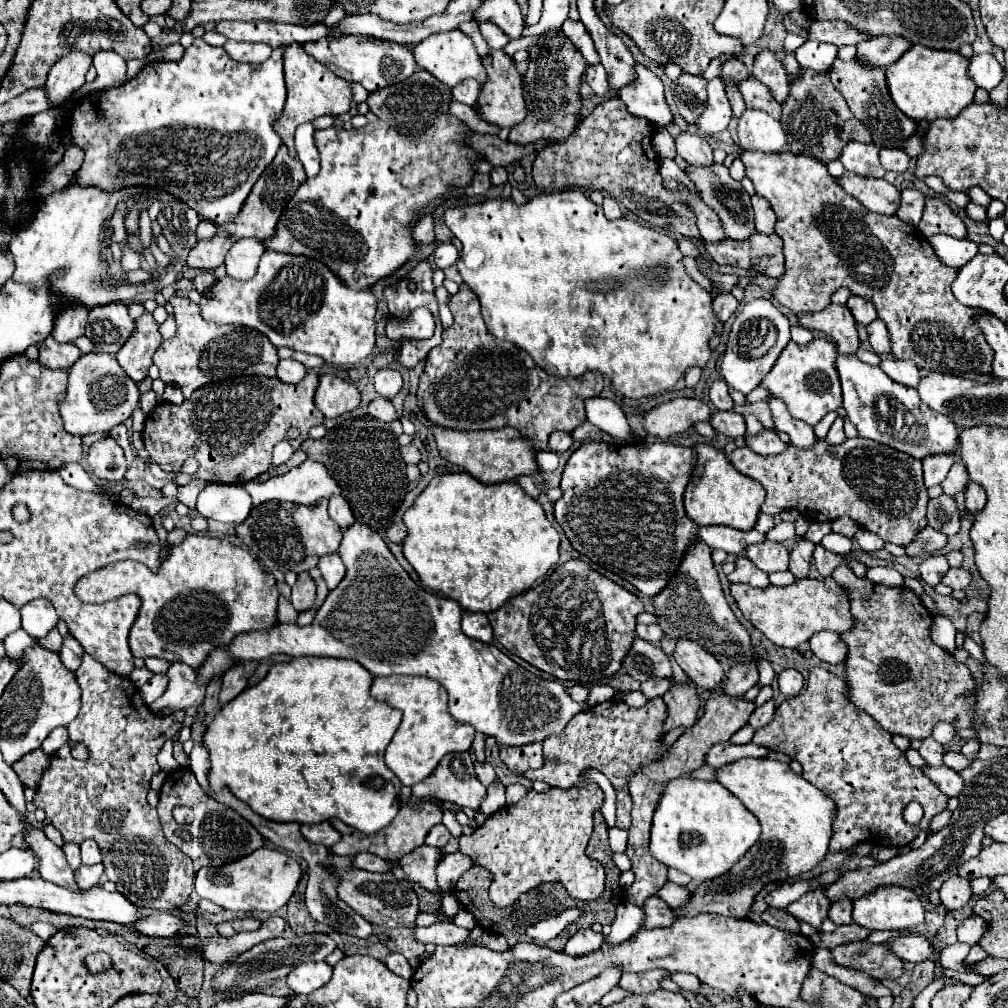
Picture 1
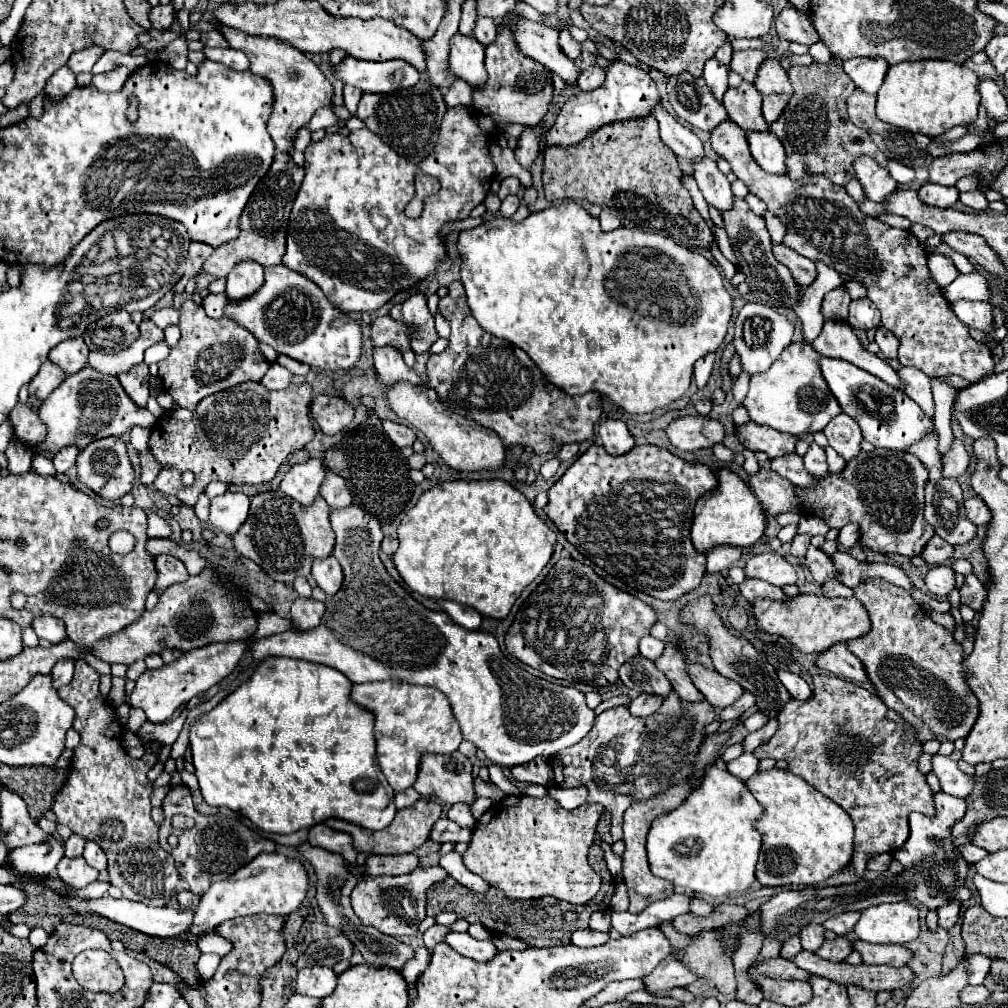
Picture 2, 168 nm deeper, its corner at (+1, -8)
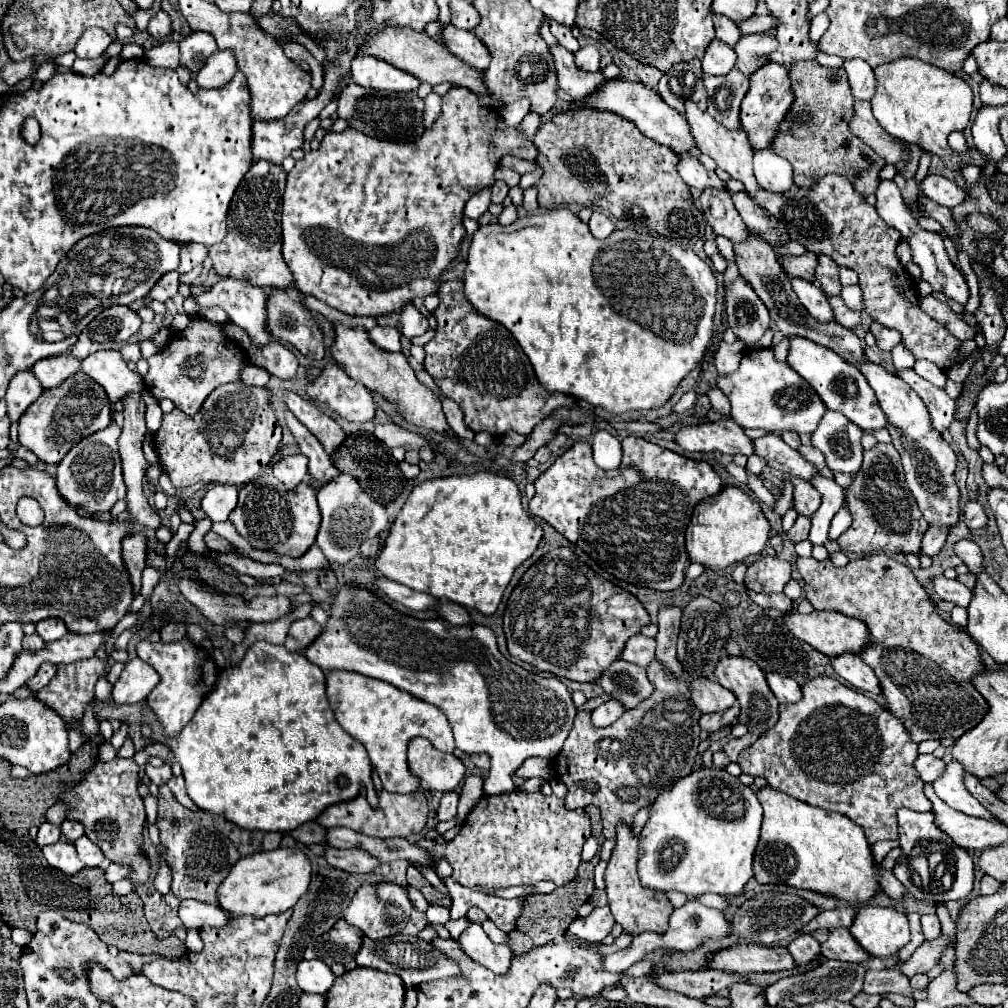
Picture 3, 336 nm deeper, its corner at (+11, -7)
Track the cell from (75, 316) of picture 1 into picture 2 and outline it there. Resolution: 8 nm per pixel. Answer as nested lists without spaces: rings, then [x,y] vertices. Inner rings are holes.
[[[78,337],[78,339],[70,339],[70,341],[64,341],[58,347],[54,347],[54,351],[50,351],[48,359],[54,365],[58,365],[66,375],[72,375],[86,367],[88,353],[90,353],[90,349],[86,347],[84,339]]]

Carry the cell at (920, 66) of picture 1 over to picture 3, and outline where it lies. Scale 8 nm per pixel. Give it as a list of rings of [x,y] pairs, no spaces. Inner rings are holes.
[[[900,58],[896,62],[878,66],[876,74],[876,94],[872,96],[872,112],[880,126],[910,144],[918,144],[920,148],[942,158],[946,170],[962,172],[964,166],[976,166],[984,170],[988,166],[988,158],[980,154],[976,148],[968,148],[968,152],[956,152],[948,144],[948,134],[954,130],[964,130],[972,112],[972,88],[948,70],[940,70],[928,62],[920,62],[916,58]]]

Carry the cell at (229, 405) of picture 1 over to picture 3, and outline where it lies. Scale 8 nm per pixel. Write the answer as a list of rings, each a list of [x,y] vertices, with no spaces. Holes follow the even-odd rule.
[[[244,382],[224,384],[216,388],[204,400],[204,406],[200,406],[200,410],[194,416],[188,416],[182,410],[174,408],[170,414],[164,414],[162,426],[154,434],[154,444],[160,464],[176,488],[188,488],[198,482],[244,486],[252,482],[252,478],[260,476],[260,472],[268,466],[272,456],[278,452],[280,442],[282,442],[282,426],[270,404],[270,392],[266,388],[244,386]]]

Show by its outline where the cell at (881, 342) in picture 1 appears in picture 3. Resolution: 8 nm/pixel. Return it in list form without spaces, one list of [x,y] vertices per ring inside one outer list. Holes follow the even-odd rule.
[[[872,322],[870,332],[874,334],[878,348],[882,348],[882,350],[888,350],[888,352],[890,352],[890,350],[892,350],[892,348],[894,348],[894,346],[900,342],[900,334],[898,334],[896,330],[884,328],[884,326],[876,324],[876,322]]]

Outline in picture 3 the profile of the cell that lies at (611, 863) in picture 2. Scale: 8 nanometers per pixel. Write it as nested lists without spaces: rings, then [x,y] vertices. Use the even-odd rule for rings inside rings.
[[[590,836],[583,845],[582,860],[590,861],[599,850],[600,845],[597,839],[593,836]]]

